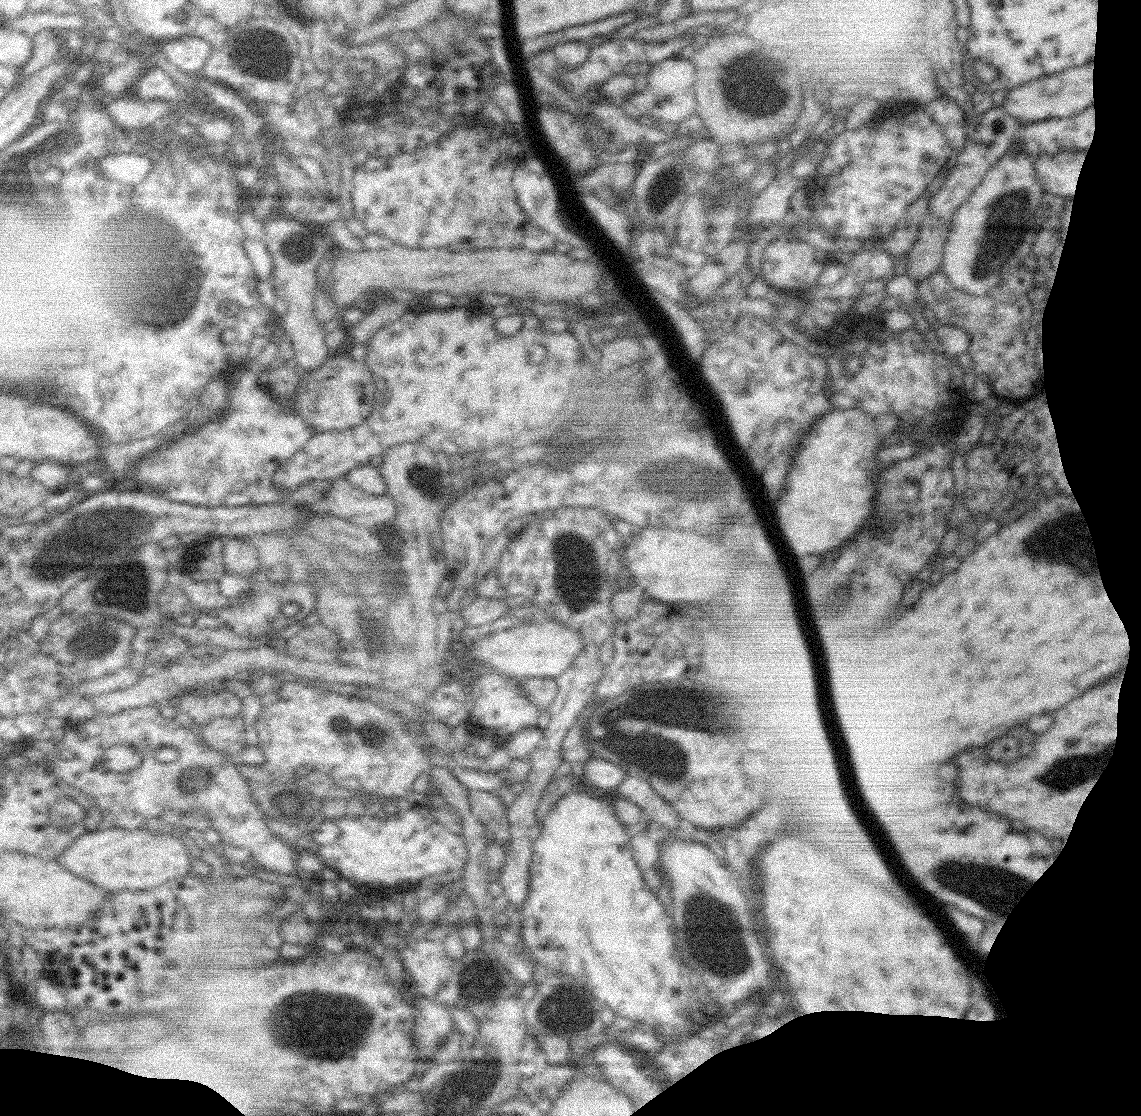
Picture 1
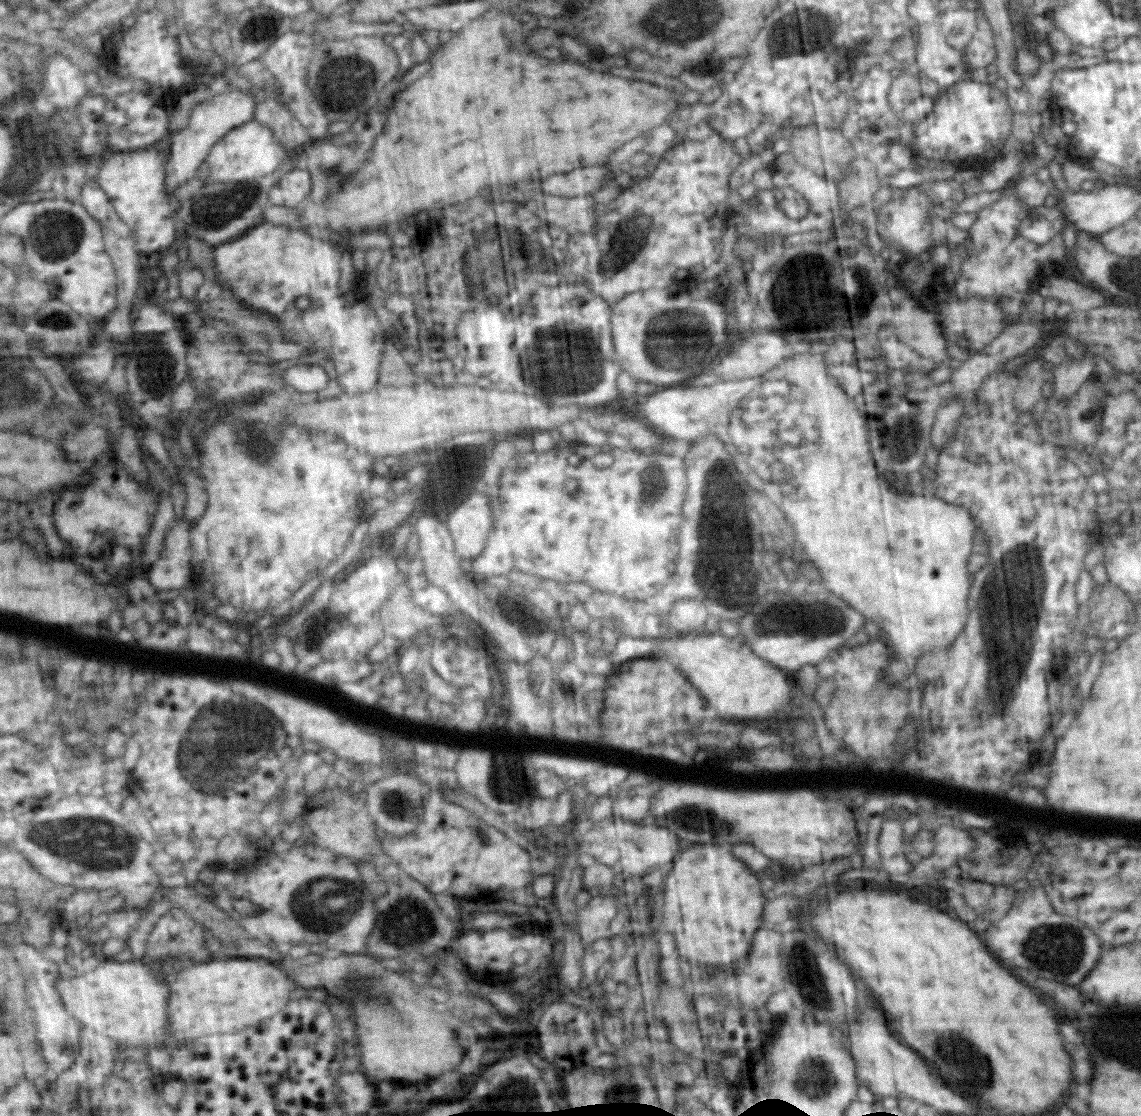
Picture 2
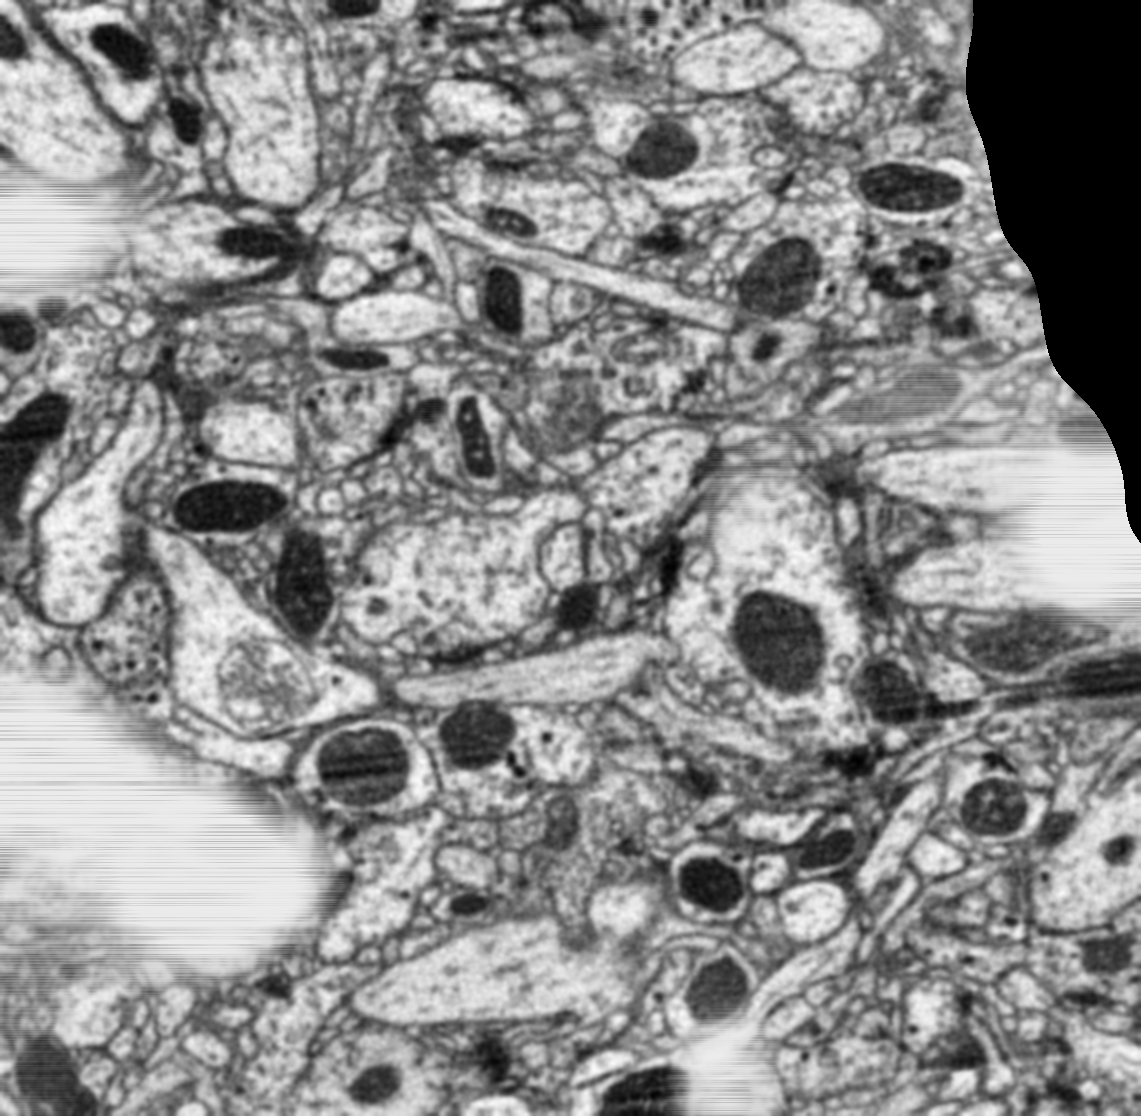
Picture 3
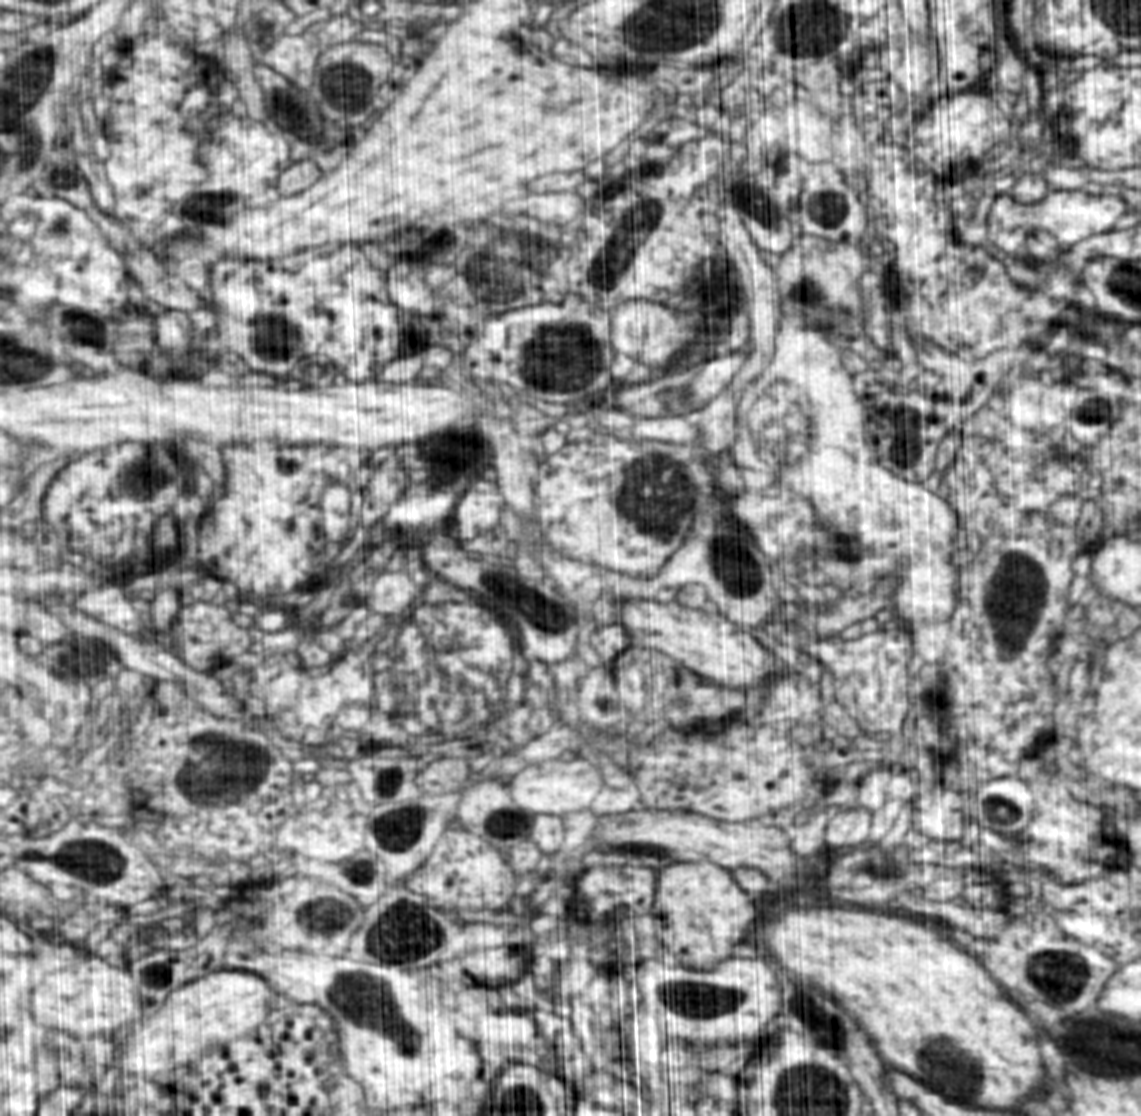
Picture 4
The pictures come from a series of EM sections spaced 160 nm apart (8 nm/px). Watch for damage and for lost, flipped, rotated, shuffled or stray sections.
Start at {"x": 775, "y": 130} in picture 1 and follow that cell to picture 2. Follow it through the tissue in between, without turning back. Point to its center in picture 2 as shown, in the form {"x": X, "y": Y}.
{"x": 824, "y": 150}

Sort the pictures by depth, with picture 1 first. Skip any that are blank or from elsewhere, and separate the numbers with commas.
1, 3, 2, 4

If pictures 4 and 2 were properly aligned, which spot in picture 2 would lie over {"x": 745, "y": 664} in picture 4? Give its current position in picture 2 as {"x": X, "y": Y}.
{"x": 741, "y": 685}

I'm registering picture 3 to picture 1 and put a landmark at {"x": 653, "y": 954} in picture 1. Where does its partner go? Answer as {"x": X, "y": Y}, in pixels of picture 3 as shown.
{"x": 187, "y": 47}

